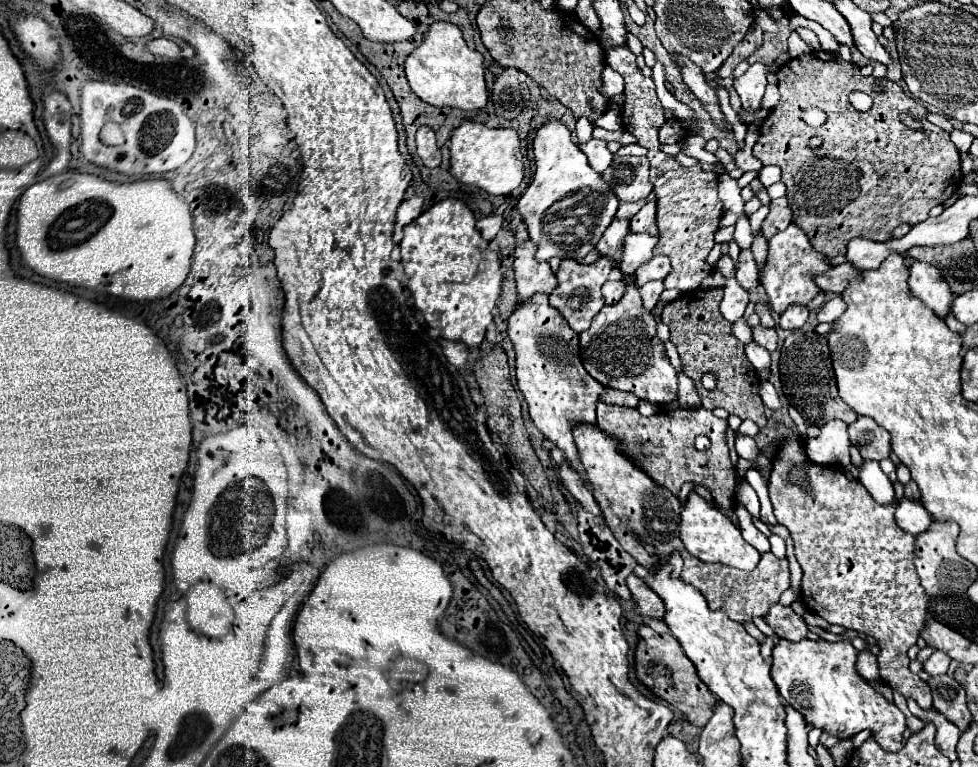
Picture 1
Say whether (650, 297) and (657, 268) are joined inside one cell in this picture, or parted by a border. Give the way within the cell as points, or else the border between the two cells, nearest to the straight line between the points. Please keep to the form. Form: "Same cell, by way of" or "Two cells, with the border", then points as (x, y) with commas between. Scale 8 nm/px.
Two cells, with the border (638, 287), (644, 286), (645, 284), (648, 284), (649, 282), (655, 280), (664, 281)

